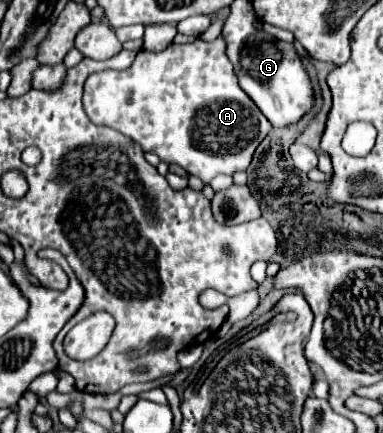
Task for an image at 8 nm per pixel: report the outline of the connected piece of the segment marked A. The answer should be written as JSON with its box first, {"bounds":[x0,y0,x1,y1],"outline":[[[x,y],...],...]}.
{"bounds":[84,37,272,183],"outline":[[[218,37],[216,41],[202,41],[202,39],[196,39],[192,43],[184,43],[184,45],[168,45],[164,51],[140,51],[134,59],[134,63],[126,69],[126,71],[100,71],[100,73],[92,73],[88,79],[86,79],[86,85],[84,85],[84,109],[86,109],[86,115],[90,117],[92,123],[96,125],[104,125],[104,127],[112,127],[120,133],[124,133],[126,137],[130,137],[132,141],[136,141],[144,153],[156,153],[160,157],[160,161],[164,163],[176,163],[180,165],[182,169],[186,169],[190,175],[194,177],[200,177],[204,183],[210,183],[216,175],[220,173],[226,173],[226,175],[234,175],[236,171],[246,171],[250,161],[252,161],[252,155],[256,151],[256,147],[262,143],[262,139],[270,133],[272,125],[268,123],[268,119],[260,113],[260,109],[254,105],[254,101],[242,91],[242,87],[238,85],[238,77],[236,77],[236,71],[226,55],[226,41],[224,37]]]}

